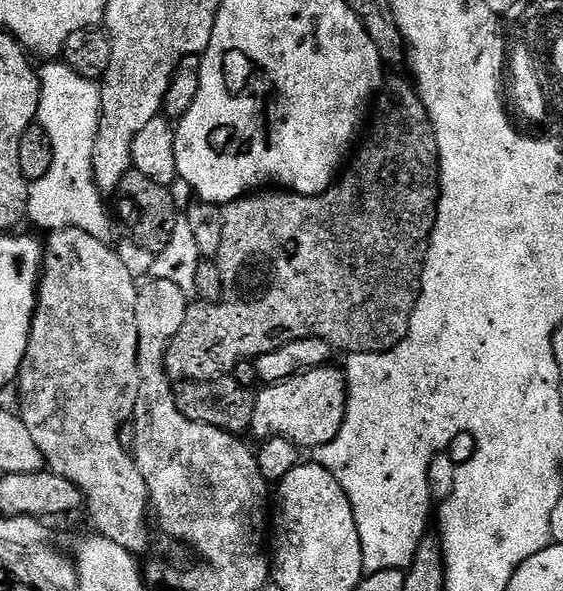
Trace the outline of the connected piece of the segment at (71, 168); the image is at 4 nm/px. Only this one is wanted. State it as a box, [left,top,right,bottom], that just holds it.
[27,60,107,232]

